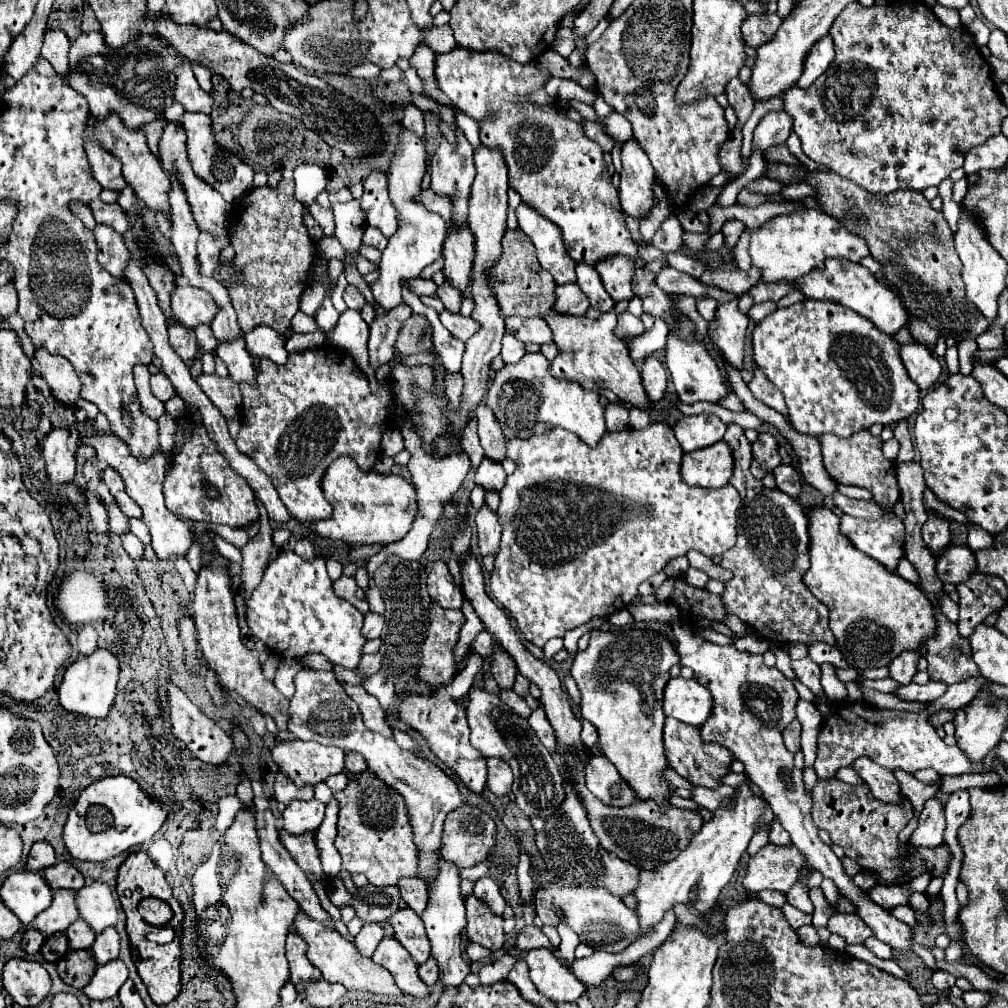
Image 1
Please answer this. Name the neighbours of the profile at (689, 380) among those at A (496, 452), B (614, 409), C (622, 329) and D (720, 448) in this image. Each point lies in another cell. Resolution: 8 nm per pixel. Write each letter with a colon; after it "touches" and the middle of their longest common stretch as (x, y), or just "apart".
A: apart
B: apart
C: apart
D: apart

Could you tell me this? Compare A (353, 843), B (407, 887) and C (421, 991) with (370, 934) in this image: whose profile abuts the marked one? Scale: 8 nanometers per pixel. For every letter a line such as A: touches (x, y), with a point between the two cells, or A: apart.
A: apart
B: apart
C: touches (377, 945)

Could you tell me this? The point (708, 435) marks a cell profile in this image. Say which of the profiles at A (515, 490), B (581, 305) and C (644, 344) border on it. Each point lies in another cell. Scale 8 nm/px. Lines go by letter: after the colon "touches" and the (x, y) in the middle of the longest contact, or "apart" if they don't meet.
A: touches (677, 441)
B: apart
C: apart

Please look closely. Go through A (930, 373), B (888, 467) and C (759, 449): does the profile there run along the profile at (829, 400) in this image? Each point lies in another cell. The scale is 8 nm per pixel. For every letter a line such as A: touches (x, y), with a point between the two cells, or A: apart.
A: touches (907, 370)
B: touches (842, 436)
C: apart

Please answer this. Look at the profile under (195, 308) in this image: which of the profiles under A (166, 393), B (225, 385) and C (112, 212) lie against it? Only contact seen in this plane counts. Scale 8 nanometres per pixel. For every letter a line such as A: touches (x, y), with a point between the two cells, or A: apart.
A: apart
B: apart
C: apart

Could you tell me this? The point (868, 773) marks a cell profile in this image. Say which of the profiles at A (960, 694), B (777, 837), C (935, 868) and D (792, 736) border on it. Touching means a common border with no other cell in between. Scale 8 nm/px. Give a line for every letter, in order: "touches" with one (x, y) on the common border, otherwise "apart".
A: touches (872, 760)
B: apart
C: touches (879, 798)
D: apart

